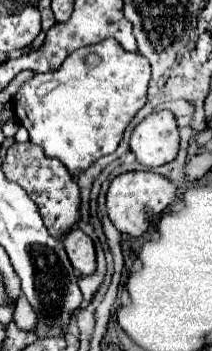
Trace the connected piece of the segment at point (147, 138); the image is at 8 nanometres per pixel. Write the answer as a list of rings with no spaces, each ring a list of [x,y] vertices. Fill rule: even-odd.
[[[156,111],[138,123],[130,135],[130,151],[148,169],[170,163],[178,155],[178,125],[170,111]]]

